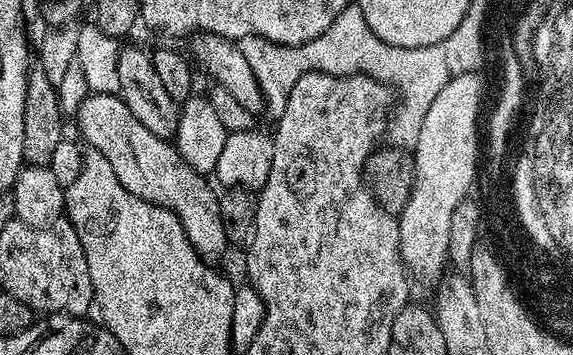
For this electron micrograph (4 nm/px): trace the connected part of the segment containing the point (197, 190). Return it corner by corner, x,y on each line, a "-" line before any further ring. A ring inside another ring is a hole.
96,92
88,95
81,102
77,117
79,132
87,139
86,147
109,158
117,182
121,182
129,194
169,210
181,222
193,250
197,250
202,260
219,262
215,260
229,251
229,245
225,225
221,222
220,193
211,189
212,181
204,173
193,170
193,166
179,156
174,143
141,126
141,122
133,118
133,110
125,106
123,97
118,94

